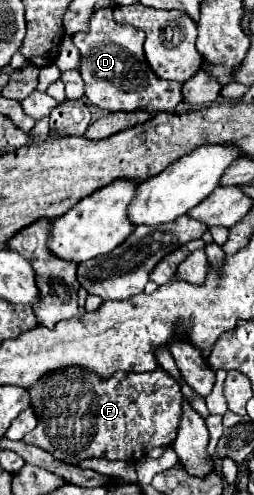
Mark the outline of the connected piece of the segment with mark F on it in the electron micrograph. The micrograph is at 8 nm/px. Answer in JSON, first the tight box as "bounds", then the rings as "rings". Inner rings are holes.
{"bounds":[24,367,182,465],"rings":[[[68,367],[44,375],[34,387],[28,389],[28,393],[36,411],[38,425],[24,437],[24,443],[36,445],[48,451],[52,457],[72,465],[90,457],[122,459],[136,463],[146,457],[150,449],[174,443],[182,411],[180,385],[162,367],[150,373],[116,373],[108,379],[100,379],[96,373],[78,371],[78,367]]]}

